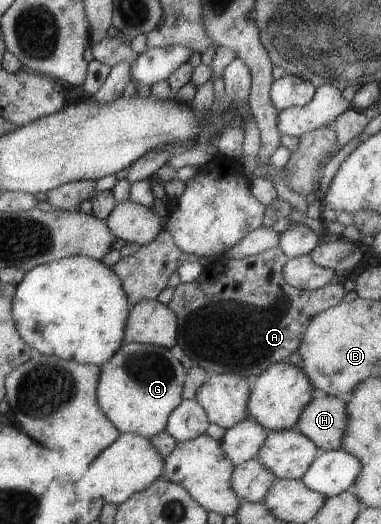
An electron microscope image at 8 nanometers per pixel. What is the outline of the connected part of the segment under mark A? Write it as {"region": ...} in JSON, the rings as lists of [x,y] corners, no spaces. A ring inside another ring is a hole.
{"region":[[[280,247],[242,259],[217,259],[207,263],[203,273],[191,281],[181,283],[174,289],[173,299],[168,307],[179,319],[177,345],[191,357],[195,367],[203,367],[208,373],[238,374],[255,379],[271,365],[286,362],[300,349],[303,335],[311,321],[319,313],[343,302],[343,285],[328,284],[315,290],[299,290],[292,287],[284,277],[284,267],[289,258]]]}

